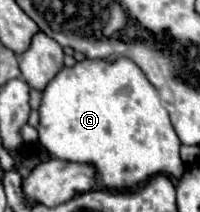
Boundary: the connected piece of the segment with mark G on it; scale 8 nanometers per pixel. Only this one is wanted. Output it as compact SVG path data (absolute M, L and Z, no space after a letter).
M116 58L114 62L80 60L72 68L64 66L42 92L38 136L40 144L52 156L94 166L96 184L106 190L134 190L152 176L166 174L180 178L184 170L184 162L180 158L180 138L170 124L168 110L162 106L158 90L130 58Z

